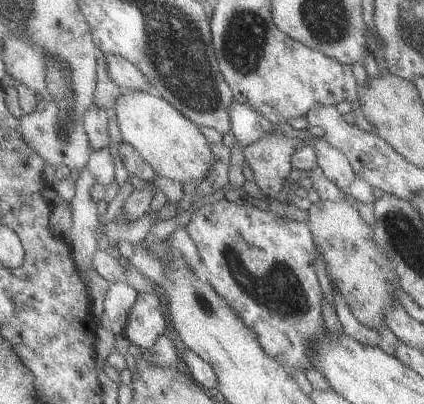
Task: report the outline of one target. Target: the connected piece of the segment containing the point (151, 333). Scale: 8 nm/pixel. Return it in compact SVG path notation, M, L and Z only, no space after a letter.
M154 291L137 293L129 309L122 334L141 350L148 350L165 330L165 318Z

